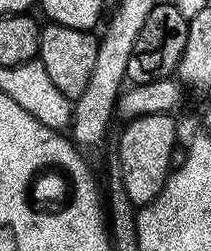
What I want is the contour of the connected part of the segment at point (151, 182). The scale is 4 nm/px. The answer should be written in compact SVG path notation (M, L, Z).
M159 112L158 114L146 114L145 116L135 116L133 120L127 121L123 126L124 129L120 132L120 141L116 144L116 152L114 152L114 159L122 166L122 186L126 186L126 194L130 198L130 202L134 206L143 206L154 202L154 198L158 198L158 194L162 190L162 186L168 180L170 173L174 168L174 160L172 164L172 151L176 148L176 124L172 121L173 117L166 112Z

